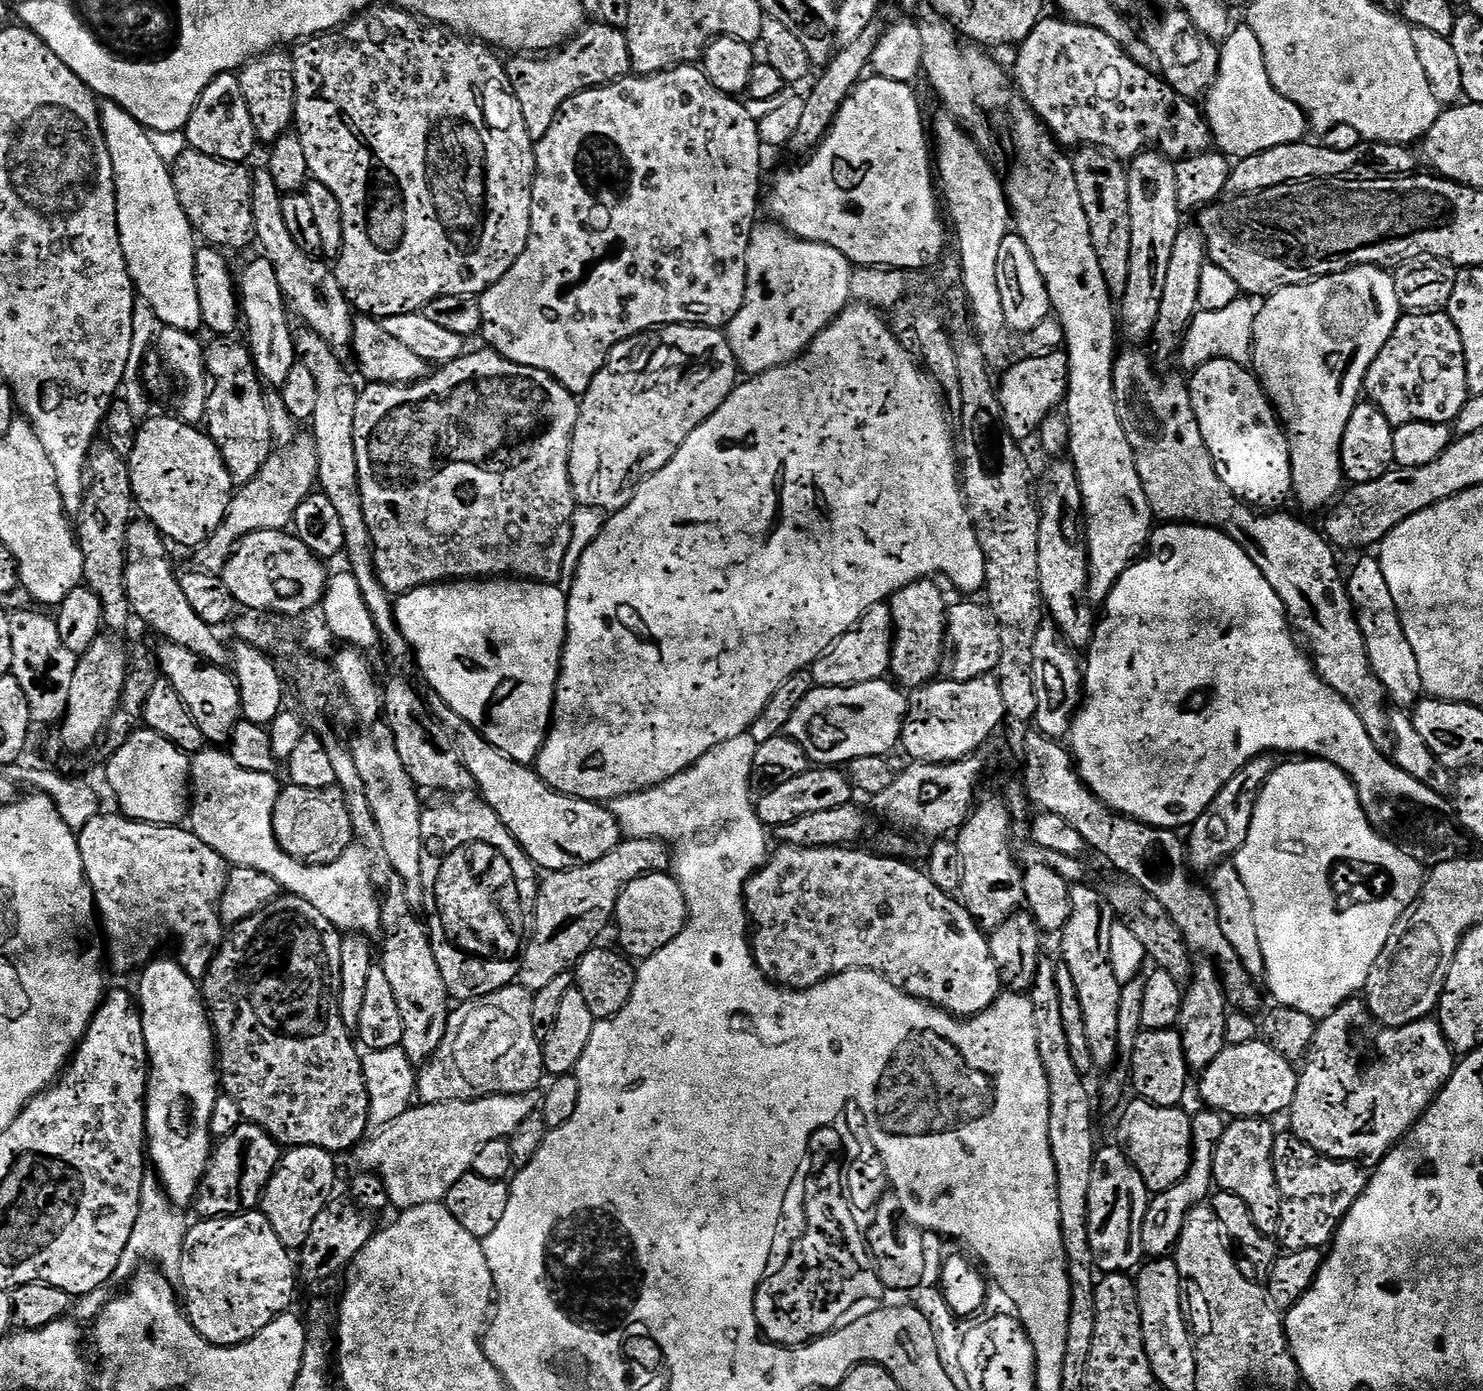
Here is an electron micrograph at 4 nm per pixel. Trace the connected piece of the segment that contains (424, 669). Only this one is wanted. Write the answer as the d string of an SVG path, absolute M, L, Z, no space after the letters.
M469 578L463 582L441 582L427 584L409 592L397 595L394 600L396 609L396 625L406 642L412 648L415 667L420 667L422 675L428 679L428 684L448 703L452 712L457 712L465 721L467 727L478 731L502 754L514 758L514 762L531 765L539 756L548 730L552 727L552 708L556 704L556 683L560 677L560 660L564 657L564 643L568 637L568 598L565 589L556 584L539 584L537 580L523 578Z

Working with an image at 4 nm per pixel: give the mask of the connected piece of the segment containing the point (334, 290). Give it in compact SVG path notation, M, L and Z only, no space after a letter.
M260 170L253 175L254 182L254 230L255 243L260 244L263 259L274 266L274 274L278 274L278 286L282 286L282 294L290 305L291 311L301 316L303 323L314 334L321 336L325 342L337 350L347 349L352 342L352 326L354 309L349 304L342 286L338 282L335 271L323 259L306 254L294 243L288 231L285 216L282 214L284 196L274 178L268 171Z

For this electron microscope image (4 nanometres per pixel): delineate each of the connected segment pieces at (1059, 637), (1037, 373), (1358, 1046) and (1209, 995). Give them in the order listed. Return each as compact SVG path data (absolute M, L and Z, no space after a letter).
M1045 622L1034 640L1034 694L1038 694L1035 731L1057 742L1063 741L1072 731L1072 721L1082 703L1082 664L1076 661L1077 649L1064 641L1064 635L1052 622Z
M1064 350L1055 352L1045 352L1043 356L1025 355L1024 360L1017 359L998 380L998 395L1000 405L1004 411L1004 427L1012 433L1012 436L1018 442L1025 442L1037 435L1044 424L1044 419L1053 415L1056 408L1065 403L1068 395L1068 353Z
M1353 998L1348 1000L1342 1006L1338 1006L1338 1010L1331 1012L1325 1020L1317 1023L1316 1037L1312 1043L1312 1050L1309 1052L1307 1061L1303 1065L1303 1068L1305 1067L1304 1072L1302 1068L1302 1071L1299 1073L1300 1082L1290 1109L1290 1117L1292 1116L1291 1135L1298 1137L1302 1142L1306 1142L1306 1146L1318 1150L1318 1154L1330 1157L1331 1160L1355 1160L1364 1166L1375 1166L1420 1121L1424 1111L1435 1102L1437 1096L1440 1095L1440 1091L1447 1086L1448 1079L1452 1076L1452 1069L1456 1067L1457 1063L1457 1057L1454 1055L1451 1046L1448 1044L1448 1039L1444 1037L1444 1032L1435 1019L1419 1020L1401 1028L1385 1028L1379 1020L1375 1020L1372 1016L1372 1011L1368 1009L1367 1003L1363 999Z
M1204 958L1192 969L1192 978L1186 985L1178 1031L1182 1038L1182 1050L1186 1054L1186 1062L1193 1073L1204 1071L1222 1054L1229 1043L1226 1038L1226 1018L1230 1005L1224 993L1224 983L1220 980L1220 970L1211 959Z

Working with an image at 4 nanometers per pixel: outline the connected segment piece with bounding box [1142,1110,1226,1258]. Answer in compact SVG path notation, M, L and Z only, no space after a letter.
M1203 1111L1192 1116L1192 1161L1190 1170L1186 1172L1186 1178L1182 1178L1182 1182L1178 1182L1170 1190L1151 1197L1146 1218L1142 1222L1142 1246L1145 1257L1171 1257L1176 1251L1176 1243L1192 1209L1201 1207L1213 1195L1214 1152L1224 1134L1226 1120L1221 1113Z

